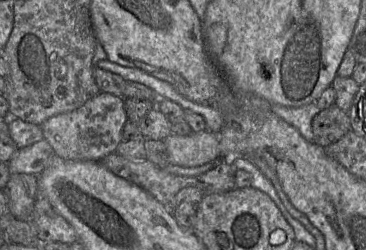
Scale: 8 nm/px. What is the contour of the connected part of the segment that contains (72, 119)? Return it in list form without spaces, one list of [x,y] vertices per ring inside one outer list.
[[[100,92],[78,109],[55,115],[41,124],[44,138],[54,154],[68,160],[100,161],[116,151],[122,142],[122,130],[128,121],[124,98]]]

